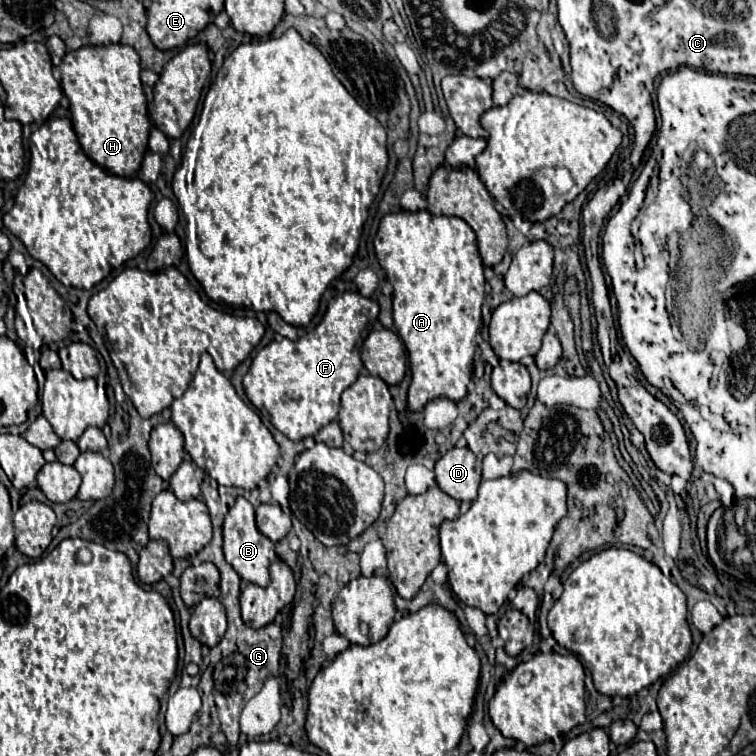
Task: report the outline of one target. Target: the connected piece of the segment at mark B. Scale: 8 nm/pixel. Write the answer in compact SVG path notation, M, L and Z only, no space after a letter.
M243 496L237 498L235 506L229 508L227 516L225 516L225 524L223 524L223 554L225 560L235 568L235 572L257 586L267 586L269 584L269 558L277 558L275 556L275 546L273 542L263 536L257 526L255 526L255 508L251 506L249 500L245 500Z

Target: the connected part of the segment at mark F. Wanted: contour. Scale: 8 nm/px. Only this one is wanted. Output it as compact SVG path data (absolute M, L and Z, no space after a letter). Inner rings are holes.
M357 292L335 296L323 320L315 330L299 340L273 340L257 352L249 372L243 378L243 388L255 408L263 408L271 416L271 424L289 440L299 442L315 436L325 424L333 422L339 412L341 392L351 386L363 372L359 344L365 328L377 320L379 306L373 298L363 298Z

